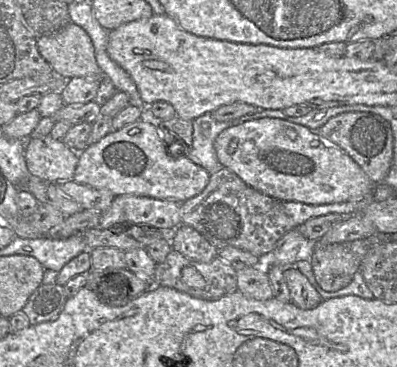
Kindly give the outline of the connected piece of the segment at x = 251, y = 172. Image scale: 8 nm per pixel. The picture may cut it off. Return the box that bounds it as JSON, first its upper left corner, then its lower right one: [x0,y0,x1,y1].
[215,118,374,205]

